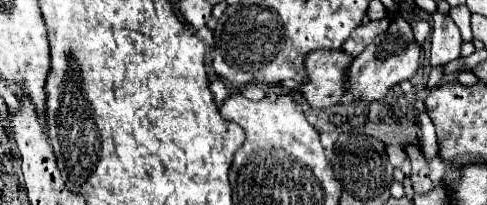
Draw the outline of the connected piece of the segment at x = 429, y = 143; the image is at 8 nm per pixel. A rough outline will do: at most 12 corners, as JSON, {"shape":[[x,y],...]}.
{"shape":[[421,114],[421,148],[437,154],[437,136],[429,116]]}

